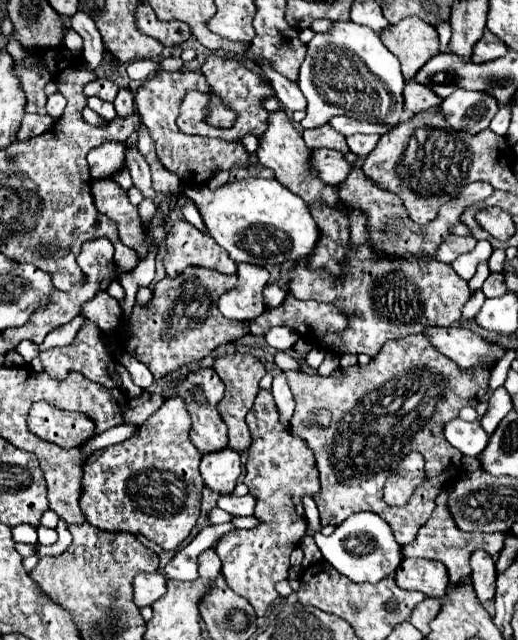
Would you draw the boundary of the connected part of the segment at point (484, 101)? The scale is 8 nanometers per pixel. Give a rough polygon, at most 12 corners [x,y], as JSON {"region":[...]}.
{"region":[[456,89],[440,103],[450,127],[478,133],[498,101]]}

